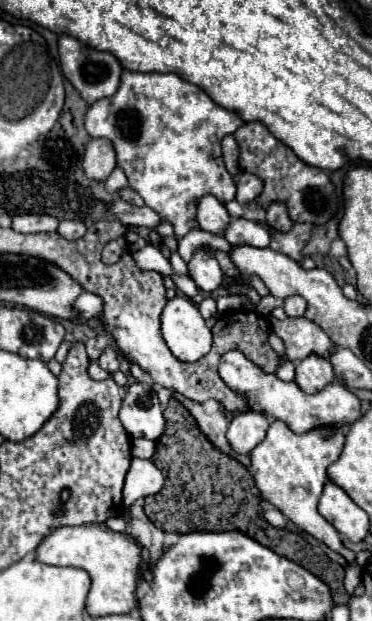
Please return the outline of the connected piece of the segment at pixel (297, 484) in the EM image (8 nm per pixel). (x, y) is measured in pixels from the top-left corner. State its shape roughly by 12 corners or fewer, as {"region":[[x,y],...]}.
{"region":[[274,420],[250,452],[262,498],[354,564],[318,514],[336,428],[292,432]]}

